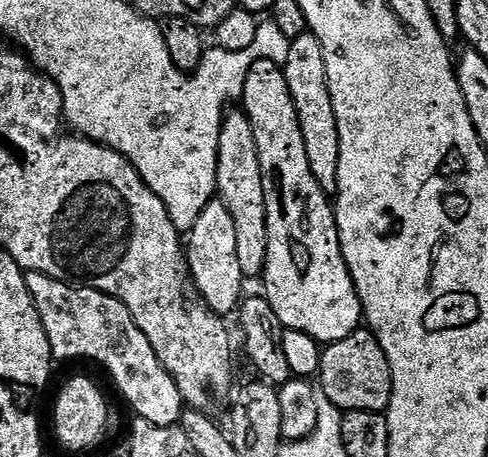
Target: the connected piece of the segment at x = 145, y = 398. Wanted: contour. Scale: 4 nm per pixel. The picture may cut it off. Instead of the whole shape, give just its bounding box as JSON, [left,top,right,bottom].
[25,272,185,426]

